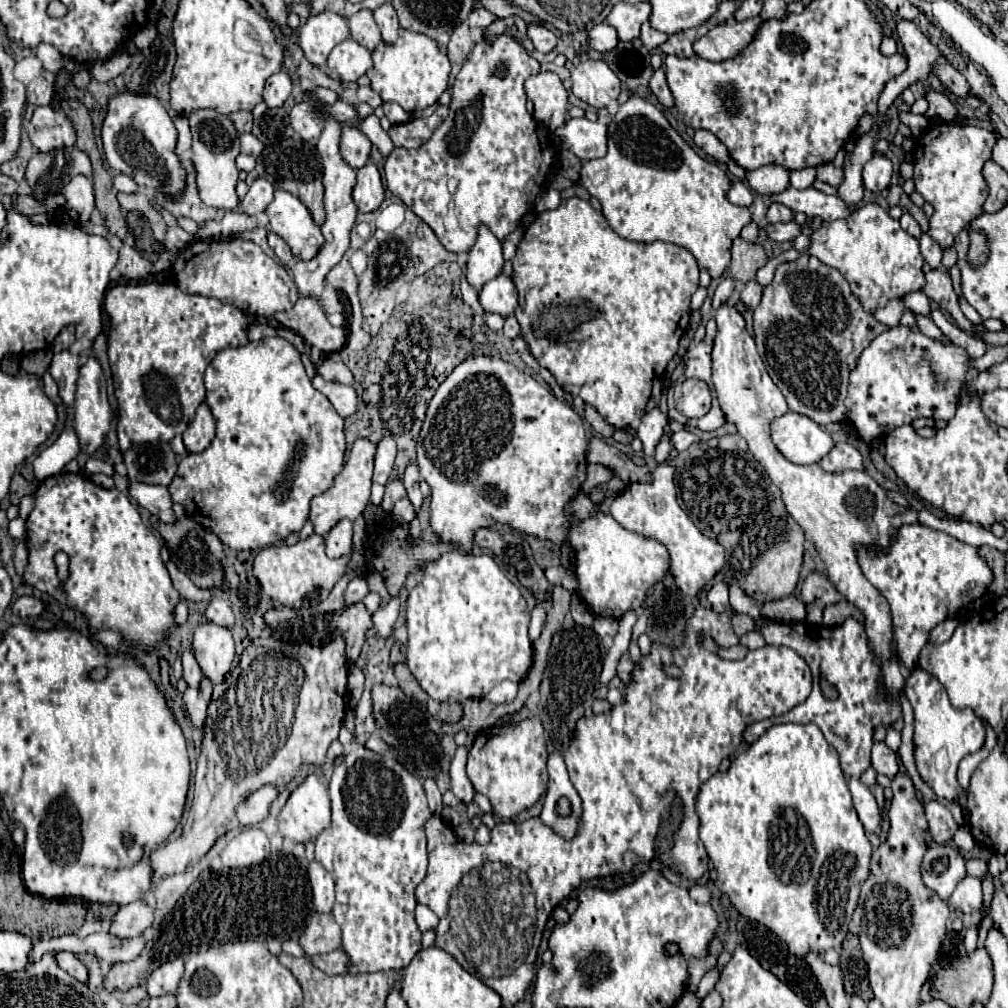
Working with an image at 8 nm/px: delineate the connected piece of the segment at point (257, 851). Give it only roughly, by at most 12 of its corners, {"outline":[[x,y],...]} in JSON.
{"outline":[[258,827],[236,835],[222,851],[224,867],[250,867],[270,853]]}

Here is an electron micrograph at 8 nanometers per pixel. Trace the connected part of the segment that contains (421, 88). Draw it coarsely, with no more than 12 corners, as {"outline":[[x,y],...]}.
{"outline":[[422,33],[372,51],[382,101],[408,113],[434,105],[450,61]]}

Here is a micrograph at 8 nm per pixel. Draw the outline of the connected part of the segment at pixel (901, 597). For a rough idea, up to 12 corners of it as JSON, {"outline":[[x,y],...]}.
{"outline":[[920,523],[858,547],[914,669],[930,631],[992,583],[976,547]]}

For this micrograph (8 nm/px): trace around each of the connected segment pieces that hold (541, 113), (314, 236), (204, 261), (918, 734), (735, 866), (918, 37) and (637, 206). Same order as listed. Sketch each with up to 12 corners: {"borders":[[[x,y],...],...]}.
{"borders":[[[552,71],[526,79],[534,119],[566,123],[566,89]],[[288,191],[266,209],[272,231],[296,259],[314,259],[324,245],[320,225]],[[196,241],[172,265],[178,287],[256,317],[298,291],[256,243]],[[922,669],[906,681],[914,759],[942,801],[966,797],[956,769],[982,749],[982,719],[952,707]],[[814,723],[696,797],[716,887],[838,949],[872,845]],[[898,21],[896,35],[908,69],[878,101],[884,113],[906,87],[932,73],[940,51],[914,27]],[[642,97],[580,183],[620,237],[688,249],[712,279],[752,221]]]}

